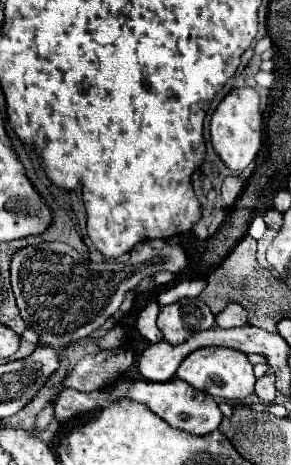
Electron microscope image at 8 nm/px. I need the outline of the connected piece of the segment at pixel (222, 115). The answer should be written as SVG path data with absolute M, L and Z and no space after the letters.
M249 87L231 91L215 109L209 123L209 133L211 133L211 145L215 153L219 155L219 159L225 163L225 167L233 173L241 173L255 159L263 141L257 91Z

